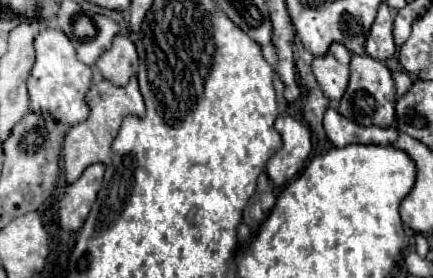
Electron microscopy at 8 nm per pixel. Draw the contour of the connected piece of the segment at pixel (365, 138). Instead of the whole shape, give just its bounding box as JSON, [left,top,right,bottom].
[324,108,398,148]

